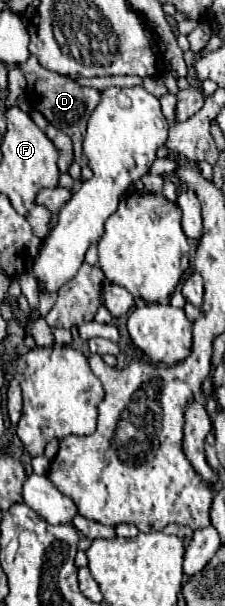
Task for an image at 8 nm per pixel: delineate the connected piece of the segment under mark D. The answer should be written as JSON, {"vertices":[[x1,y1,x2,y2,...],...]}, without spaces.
{"vertices":[[32,55,26,63,20,65,22,71,24,71,24,77,28,81,28,87,26,87,26,97,30,101,30,105,36,109,38,105,38,111,56,127,56,129,62,129,74,143,74,161,84,167,88,161,82,153,82,137,86,133,86,123,92,115,92,111,98,107,98,101,100,101,100,91,98,89,92,89,92,87,82,87,78,85,76,81,72,81,70,77,62,77,60,73,54,73,46,67,42,67,38,63,38,59]]}

